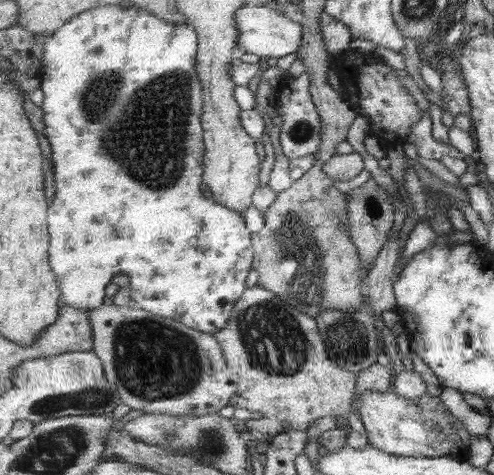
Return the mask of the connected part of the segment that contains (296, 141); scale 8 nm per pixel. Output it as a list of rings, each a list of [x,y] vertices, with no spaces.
[[[306,70],[301,75],[293,76],[293,79],[287,79],[287,87],[281,85],[281,91],[278,91],[278,111],[282,117],[279,141],[282,152],[290,160],[317,153],[322,142],[322,123],[316,102],[313,99],[312,79],[310,77],[312,75]]]

